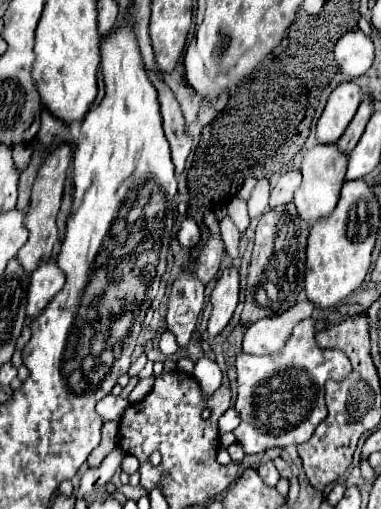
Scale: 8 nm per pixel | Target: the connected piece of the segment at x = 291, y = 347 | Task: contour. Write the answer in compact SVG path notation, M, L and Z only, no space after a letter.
M307 318L295 326L283 350L267 356L241 352L237 356L237 402L241 424L233 430L245 454L307 442L315 428L327 418L325 382L343 380L351 372L349 358L341 350L319 348L315 342L315 320Z

